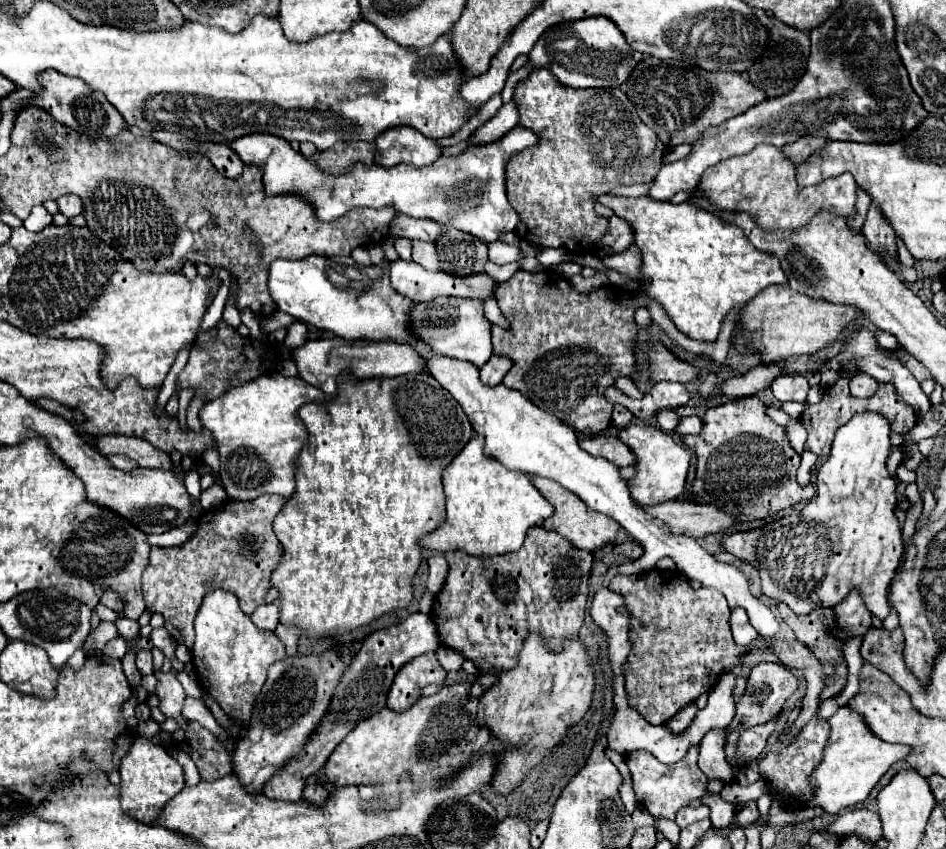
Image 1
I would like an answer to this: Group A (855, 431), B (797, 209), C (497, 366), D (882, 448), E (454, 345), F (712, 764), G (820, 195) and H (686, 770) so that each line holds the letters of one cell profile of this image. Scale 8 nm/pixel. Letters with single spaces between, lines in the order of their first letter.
A D
B G
C
E
F
H

